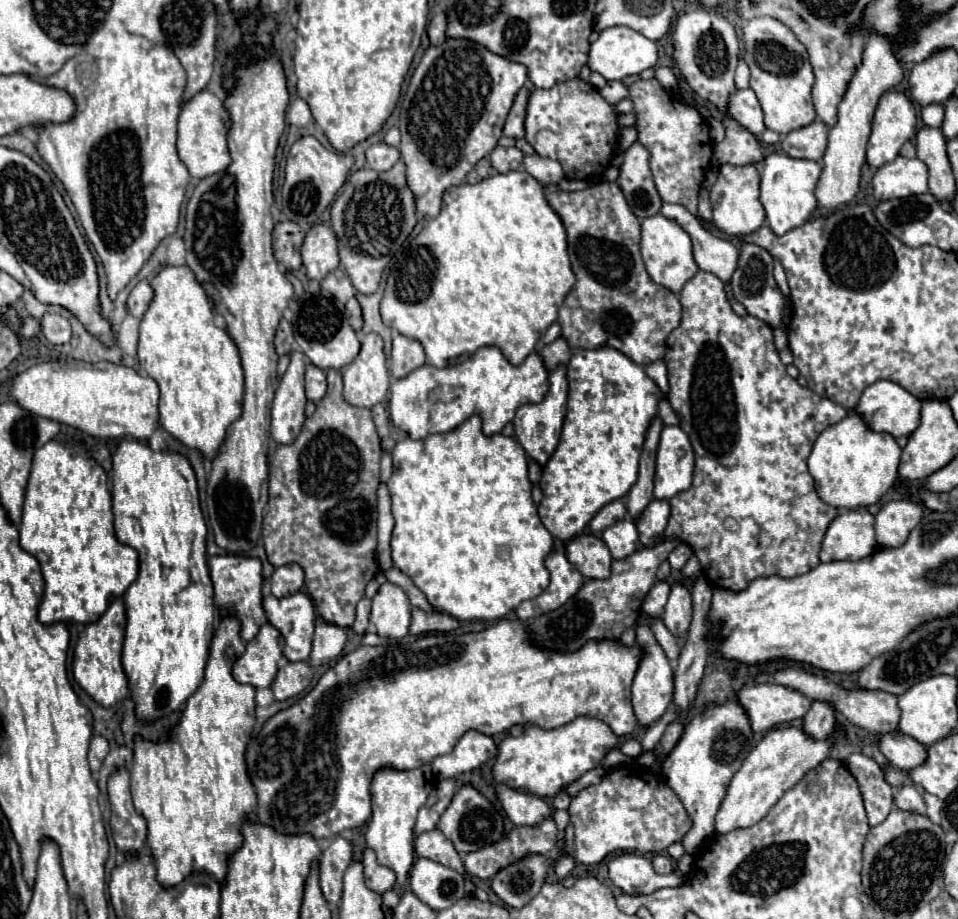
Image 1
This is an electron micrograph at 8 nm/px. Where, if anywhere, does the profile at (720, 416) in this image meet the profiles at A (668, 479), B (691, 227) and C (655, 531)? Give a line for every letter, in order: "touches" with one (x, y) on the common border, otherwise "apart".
A: touches (693, 461)
B: touches (712, 273)
C: touches (668, 519)

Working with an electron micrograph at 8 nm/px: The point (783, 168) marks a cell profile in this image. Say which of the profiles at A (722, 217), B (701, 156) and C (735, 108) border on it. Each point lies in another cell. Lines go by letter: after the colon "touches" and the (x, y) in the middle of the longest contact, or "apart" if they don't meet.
A: touches (759, 197)
B: apart
C: apart

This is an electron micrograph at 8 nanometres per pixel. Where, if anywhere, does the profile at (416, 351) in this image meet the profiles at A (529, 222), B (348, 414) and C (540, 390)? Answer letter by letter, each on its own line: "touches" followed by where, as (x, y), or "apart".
A: touches (418, 343)
B: apart
C: touches (408, 373)

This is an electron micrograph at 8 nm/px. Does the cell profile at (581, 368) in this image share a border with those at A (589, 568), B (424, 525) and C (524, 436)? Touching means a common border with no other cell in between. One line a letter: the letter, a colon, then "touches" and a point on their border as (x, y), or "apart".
A: touches (576, 536)
B: touches (544, 525)
C: touches (564, 414)

